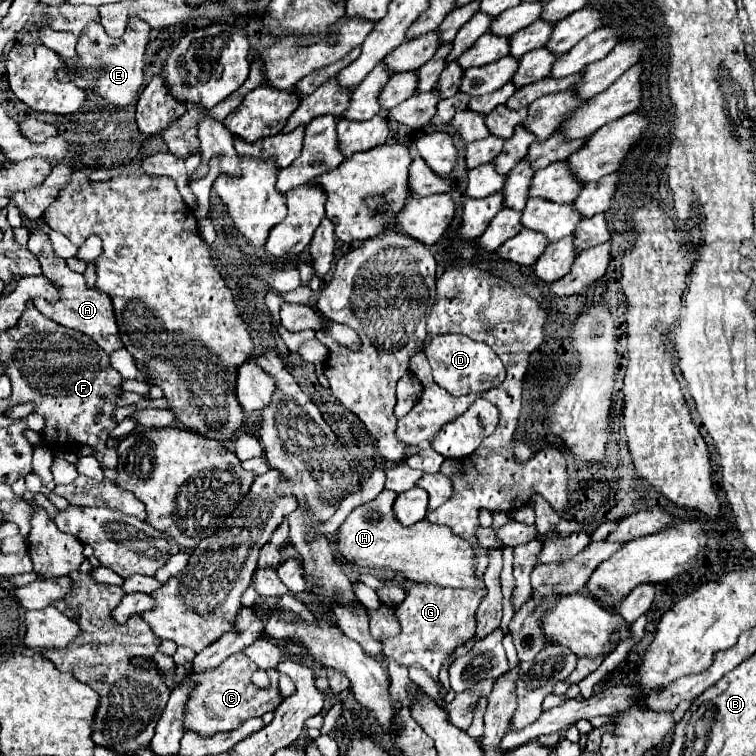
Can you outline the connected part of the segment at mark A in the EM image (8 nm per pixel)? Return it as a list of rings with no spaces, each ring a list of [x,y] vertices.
[[[42,229],[32,231],[30,239],[28,239],[28,249],[40,259],[42,273],[60,292],[56,303],[48,303],[48,301],[44,301],[44,297],[36,297],[34,299],[36,309],[44,317],[48,317],[48,319],[52,319],[52,321],[56,321],[56,323],[60,323],[60,325],[64,325],[68,329],[76,329],[76,331],[86,333],[88,337],[98,341],[98,345],[106,353],[122,349],[124,345],[122,345],[120,335],[118,335],[118,327],[116,327],[116,319],[114,319],[114,309],[112,309],[112,299],[106,293],[98,291],[98,289],[88,289],[83,274],[70,271],[70,267],[66,265],[66,259],[60,259],[60,257],[54,255],[46,231],[42,231]]]

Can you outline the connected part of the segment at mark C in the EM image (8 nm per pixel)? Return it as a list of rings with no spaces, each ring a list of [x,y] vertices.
[[[234,653],[216,669],[190,675],[188,679],[192,685],[192,693],[184,705],[184,729],[200,733],[200,737],[212,737],[214,733],[226,733],[238,729],[250,717],[260,717],[266,711],[274,711],[280,705],[280,693],[278,693],[280,673],[276,669],[268,669],[266,673],[270,675],[270,687],[256,689],[250,683],[254,671],[258,671],[258,667],[252,659],[248,659],[244,653]]]

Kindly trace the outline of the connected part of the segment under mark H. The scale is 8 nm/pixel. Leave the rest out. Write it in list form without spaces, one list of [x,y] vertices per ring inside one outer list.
[[[382,491],[368,503],[358,505],[340,525],[334,541],[338,555],[358,567],[400,573],[414,583],[436,583],[442,587],[476,587],[474,553],[470,545],[456,537],[446,525],[432,525],[426,519],[404,527],[394,519],[392,503],[396,493]]]

